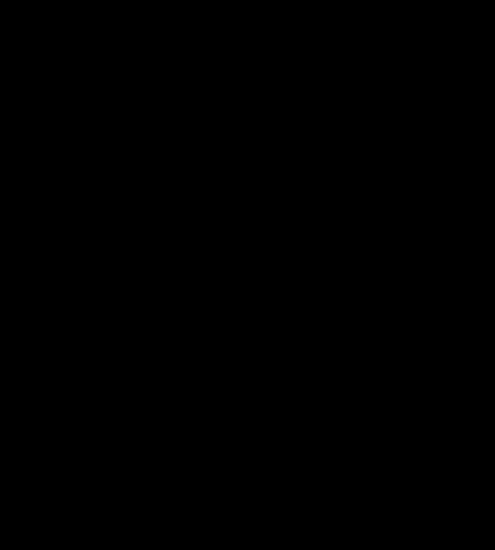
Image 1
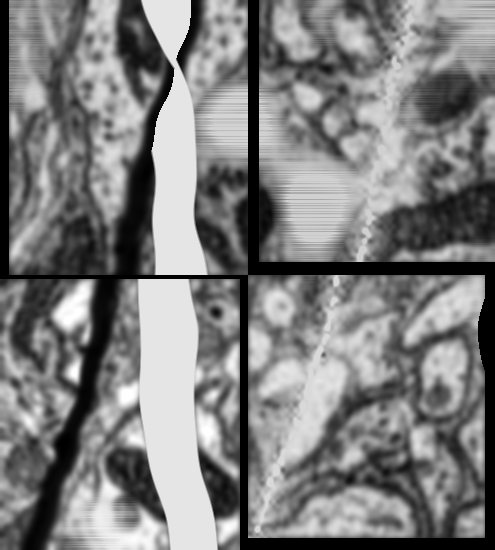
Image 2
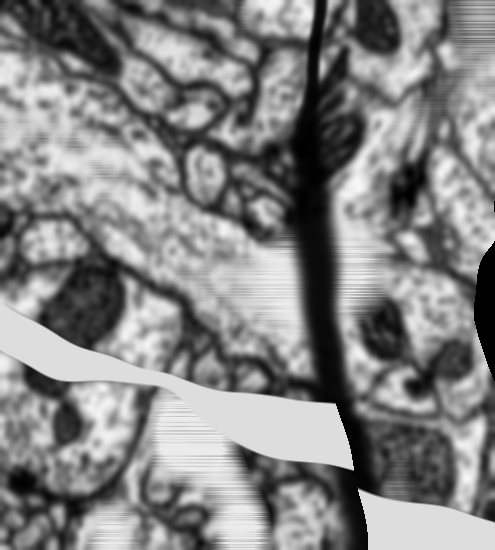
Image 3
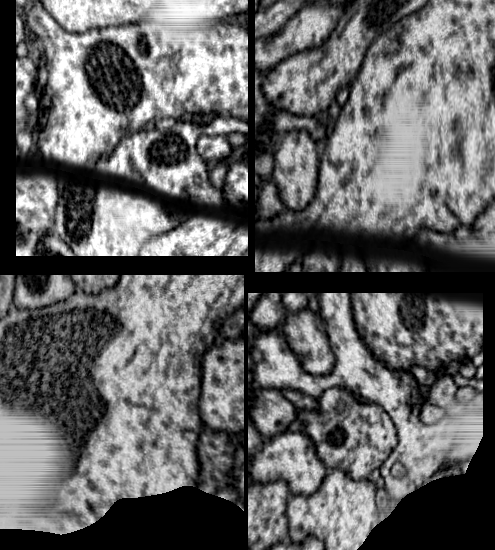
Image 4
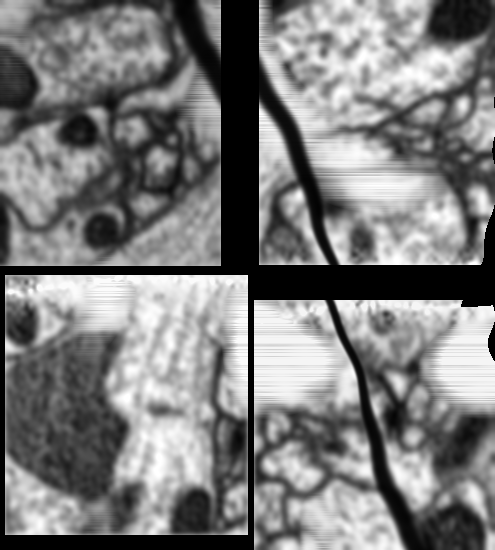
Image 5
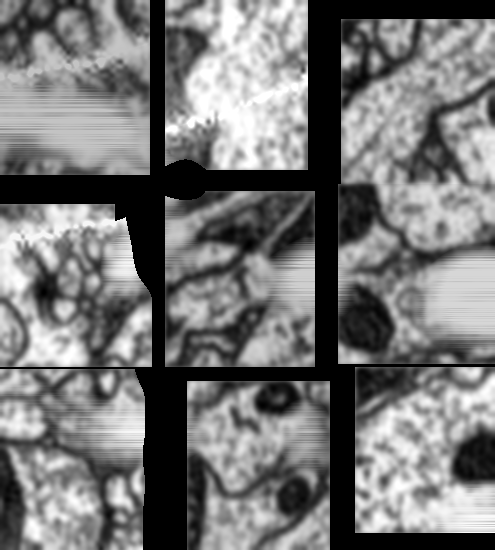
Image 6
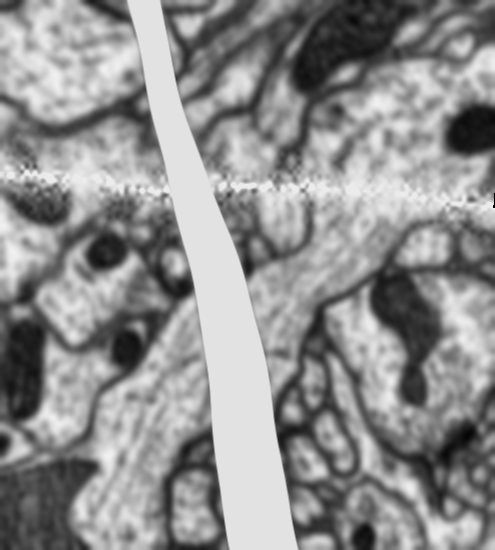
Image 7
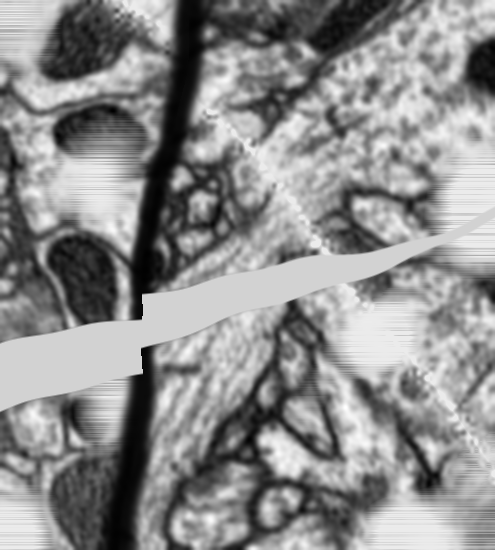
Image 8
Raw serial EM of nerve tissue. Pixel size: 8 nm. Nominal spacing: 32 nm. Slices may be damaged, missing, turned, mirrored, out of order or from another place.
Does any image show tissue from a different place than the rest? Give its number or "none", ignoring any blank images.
2

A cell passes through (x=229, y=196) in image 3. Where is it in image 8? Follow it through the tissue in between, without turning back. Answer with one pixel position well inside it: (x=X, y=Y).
(x=238, y=219)

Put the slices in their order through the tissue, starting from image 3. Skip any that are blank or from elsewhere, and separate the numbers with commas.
3, 7, 4, 6, 5, 8

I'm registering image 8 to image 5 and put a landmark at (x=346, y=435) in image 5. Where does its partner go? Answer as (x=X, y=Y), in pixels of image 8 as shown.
(x=356, y=510)

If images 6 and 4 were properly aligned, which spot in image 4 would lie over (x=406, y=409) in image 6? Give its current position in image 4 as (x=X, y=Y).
(x=450, y=4)

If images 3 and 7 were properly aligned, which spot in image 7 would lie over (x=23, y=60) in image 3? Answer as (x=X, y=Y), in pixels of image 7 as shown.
(x=403, y=69)

